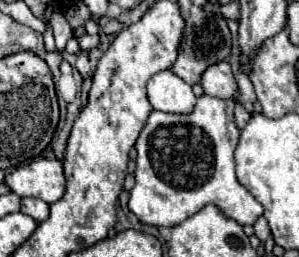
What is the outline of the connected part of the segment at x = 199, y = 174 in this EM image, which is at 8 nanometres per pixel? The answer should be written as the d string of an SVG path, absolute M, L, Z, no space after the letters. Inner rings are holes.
M213 96L197 98L195 110L187 116L179 114L165 114L165 112L151 112L145 128L137 138L137 168L135 168L135 188L131 190L129 210L143 222L151 226L167 226L173 228L181 224L185 218L193 216L207 204L217 206L223 216L245 224L255 224L255 220L263 214L263 206L255 200L255 196L237 182L235 176L235 160L233 152L239 142L239 130L233 122L233 100L219 100Z

